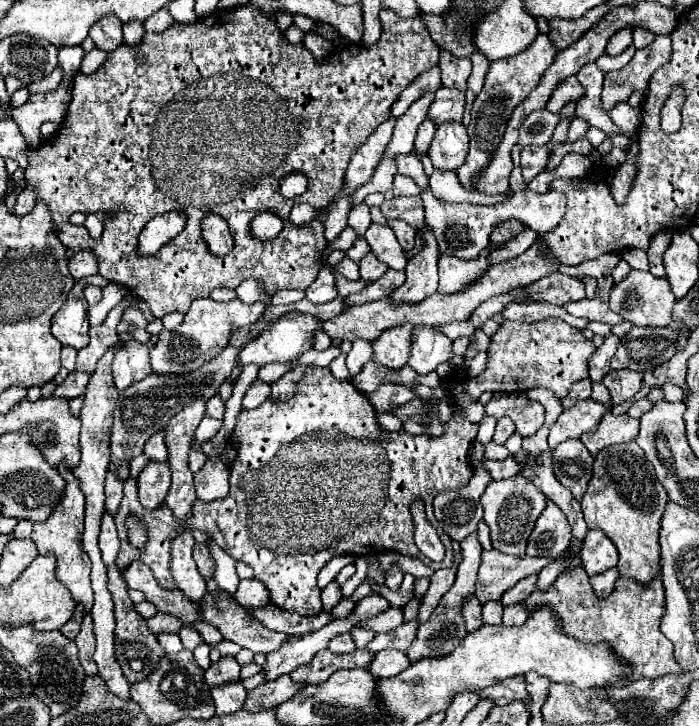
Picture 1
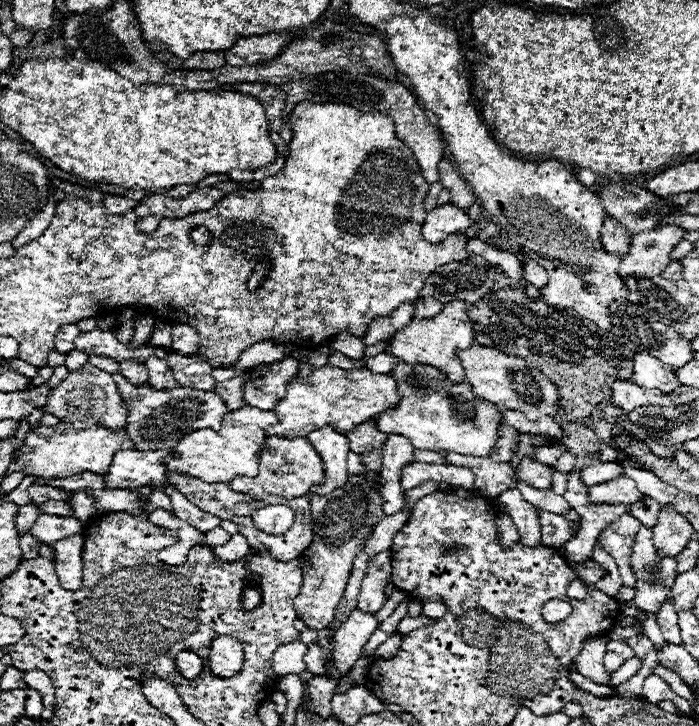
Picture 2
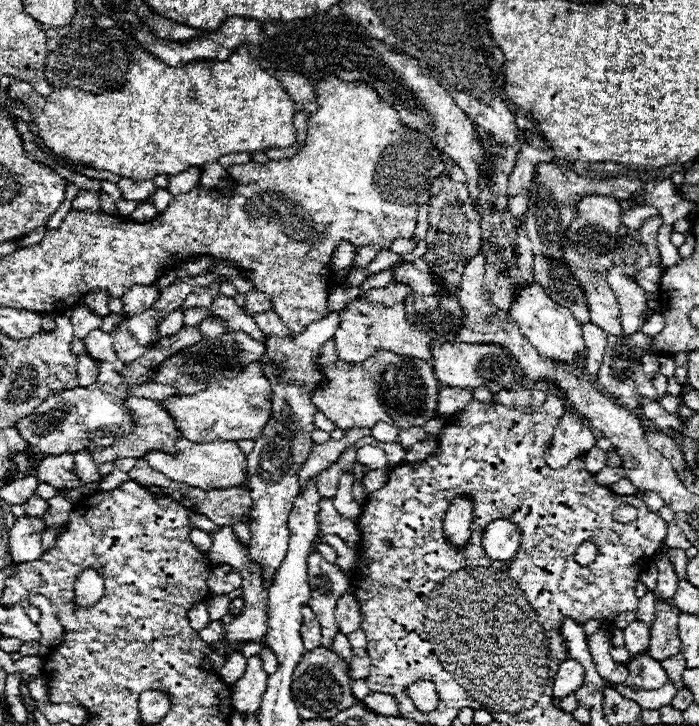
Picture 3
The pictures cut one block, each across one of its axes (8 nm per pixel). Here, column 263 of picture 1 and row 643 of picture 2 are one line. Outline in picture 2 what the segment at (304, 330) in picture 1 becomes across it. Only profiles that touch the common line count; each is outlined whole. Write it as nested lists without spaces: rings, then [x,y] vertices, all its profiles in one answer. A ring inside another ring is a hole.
[[[354,610],[332,638],[332,658],[328,664],[328,674],[344,674],[360,658],[364,644],[376,628],[378,618],[374,614]]]

